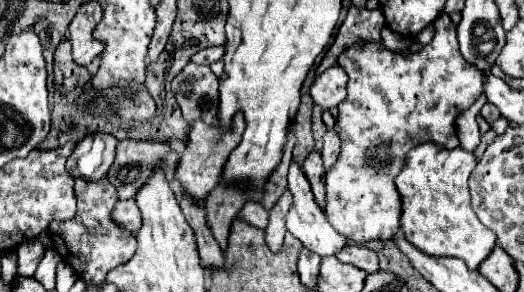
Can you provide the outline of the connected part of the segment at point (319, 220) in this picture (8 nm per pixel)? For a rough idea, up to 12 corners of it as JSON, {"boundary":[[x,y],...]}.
{"boundary":[[299,164],[289,168],[287,230],[313,254],[335,256],[347,238],[327,224]]}

